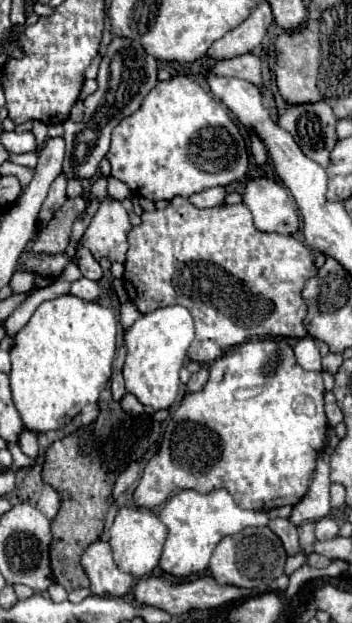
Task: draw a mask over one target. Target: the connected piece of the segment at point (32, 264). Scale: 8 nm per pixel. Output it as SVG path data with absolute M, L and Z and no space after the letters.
M33 241L25 247L23 255L19 257L19 269L21 271L33 271L33 273L39 273L41 277L57 277L57 275L63 273L65 265L69 261L73 261L73 263L79 261L77 255L73 259L69 259L67 253L55 253L55 255L51 255L51 253L33 253L31 245L33 245Z

